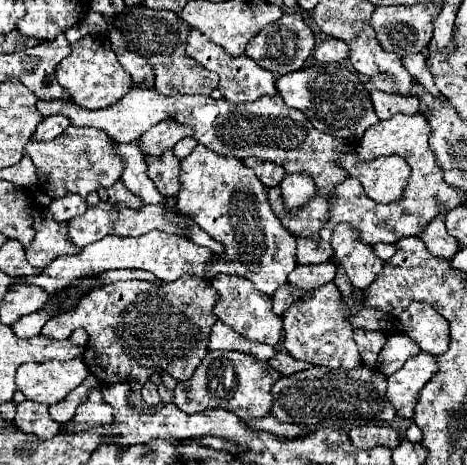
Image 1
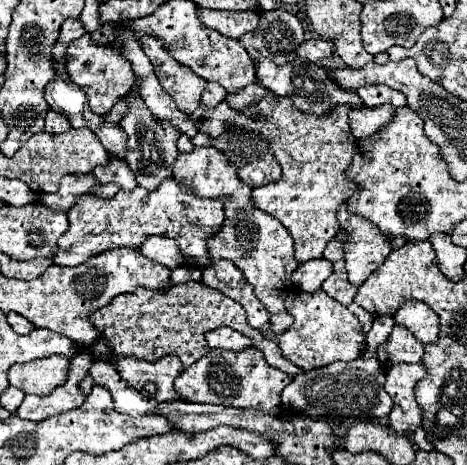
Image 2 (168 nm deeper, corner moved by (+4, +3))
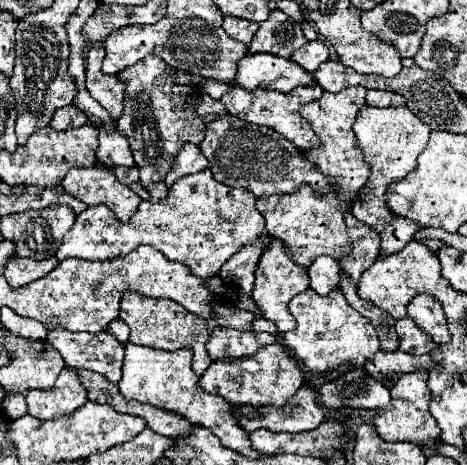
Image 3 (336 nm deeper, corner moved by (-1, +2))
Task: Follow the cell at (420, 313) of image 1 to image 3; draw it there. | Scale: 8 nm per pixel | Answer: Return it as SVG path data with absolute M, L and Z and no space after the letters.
M418 293L408 305L408 317L412 317L422 331L434 337L438 343L450 341L450 331L446 325L446 317L442 305L430 297L428 293Z

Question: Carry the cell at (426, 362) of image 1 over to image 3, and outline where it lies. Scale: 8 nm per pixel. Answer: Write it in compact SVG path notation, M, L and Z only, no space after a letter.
M422 369L422 371L414 371L406 377L400 377L398 383L390 389L390 403L386 407L382 407L374 419L372 419L372 425L376 427L378 435L384 439L384 441L410 441L414 445L420 445L420 447L438 447L442 443L440 439L440 427L436 425L434 417L430 415L428 411L428 403L430 403L430 389L426 385L428 381L428 373Z

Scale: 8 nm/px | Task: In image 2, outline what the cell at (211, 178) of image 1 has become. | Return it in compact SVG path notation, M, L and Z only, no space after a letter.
M195 146L193 152L179 154L177 162L173 164L173 178L177 180L179 186L193 188L195 196L199 198L223 200L225 222L215 236L207 238L209 262L201 268L213 266L219 260L231 260L243 272L245 280L253 286L257 298L269 310L271 330L279 334L293 320L291 314L287 314L285 304L283 304L285 296L293 288L289 284L289 276L299 266L293 256L293 238L277 218L259 210L253 204L253 198L251 198L253 188L237 176L237 170L239 166L231 164L225 152L219 152L213 146Z

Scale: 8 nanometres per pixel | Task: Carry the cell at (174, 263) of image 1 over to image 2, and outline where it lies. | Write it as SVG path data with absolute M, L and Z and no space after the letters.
M165 236L145 238L145 242L137 248L137 252L141 252L147 260L151 260L155 264L161 264L169 270L173 270L173 268L181 266L181 262L185 262L177 242L173 238L165 238Z

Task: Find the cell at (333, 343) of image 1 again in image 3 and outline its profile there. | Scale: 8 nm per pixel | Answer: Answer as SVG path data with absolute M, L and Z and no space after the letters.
M308 289L296 295L288 307L296 319L296 329L282 335L284 345L312 373L330 373L342 363L362 365L380 349L376 329L366 317L362 317L354 307L348 305L340 289L334 289L326 297L320 297L318 293Z

